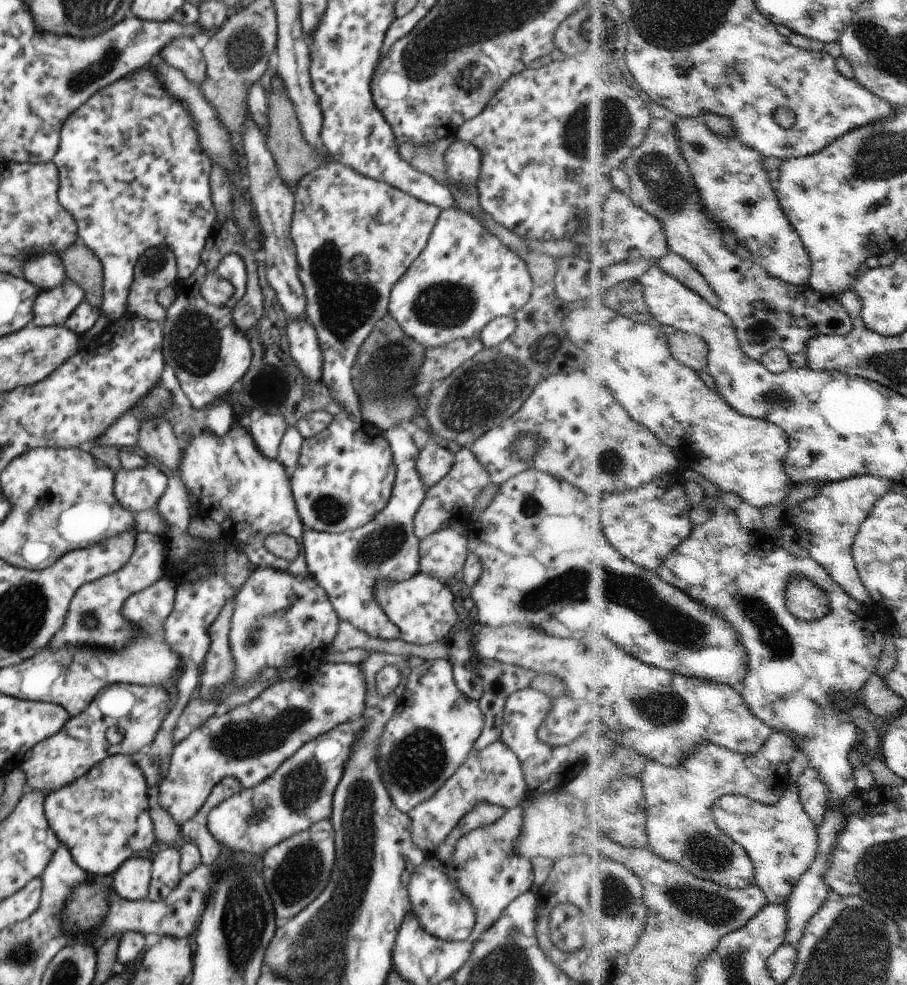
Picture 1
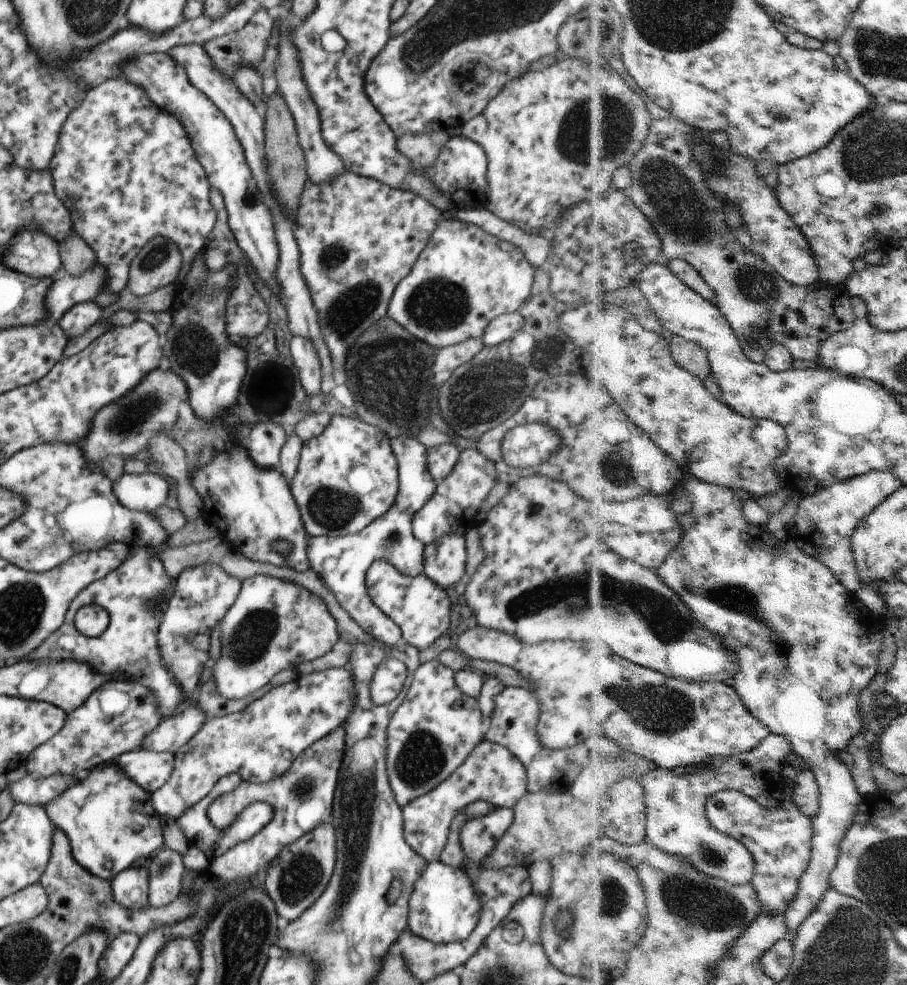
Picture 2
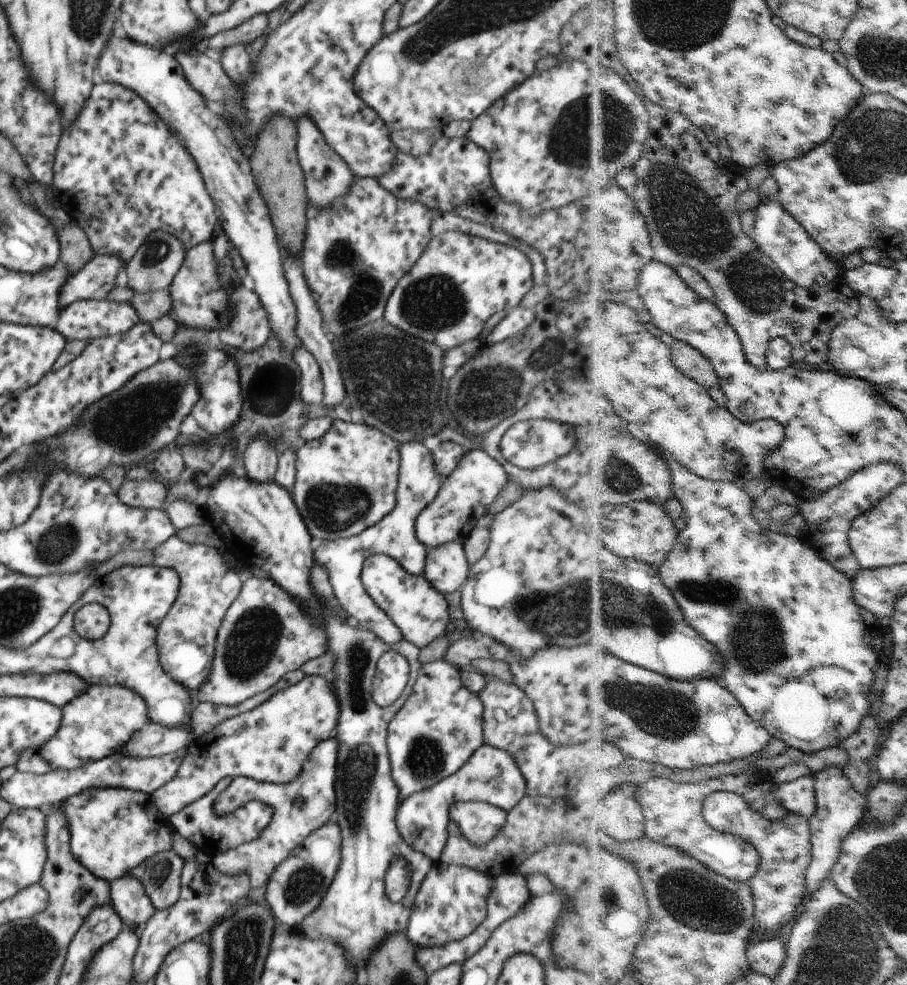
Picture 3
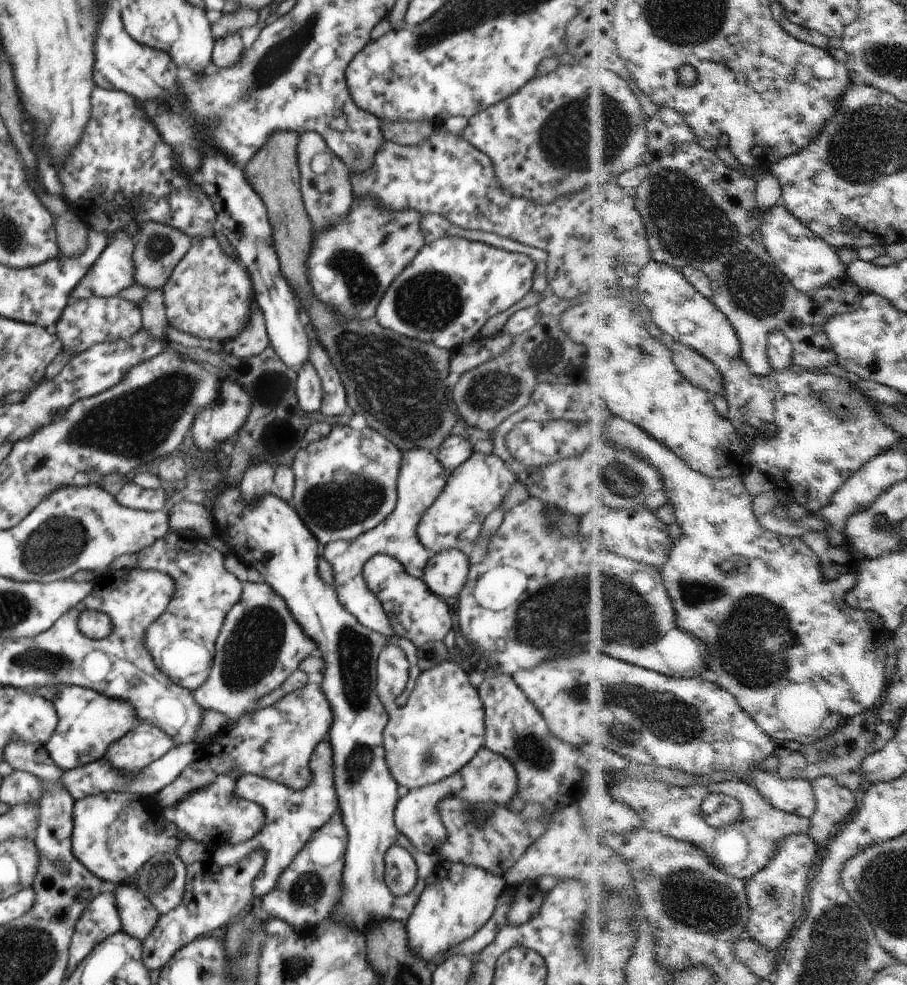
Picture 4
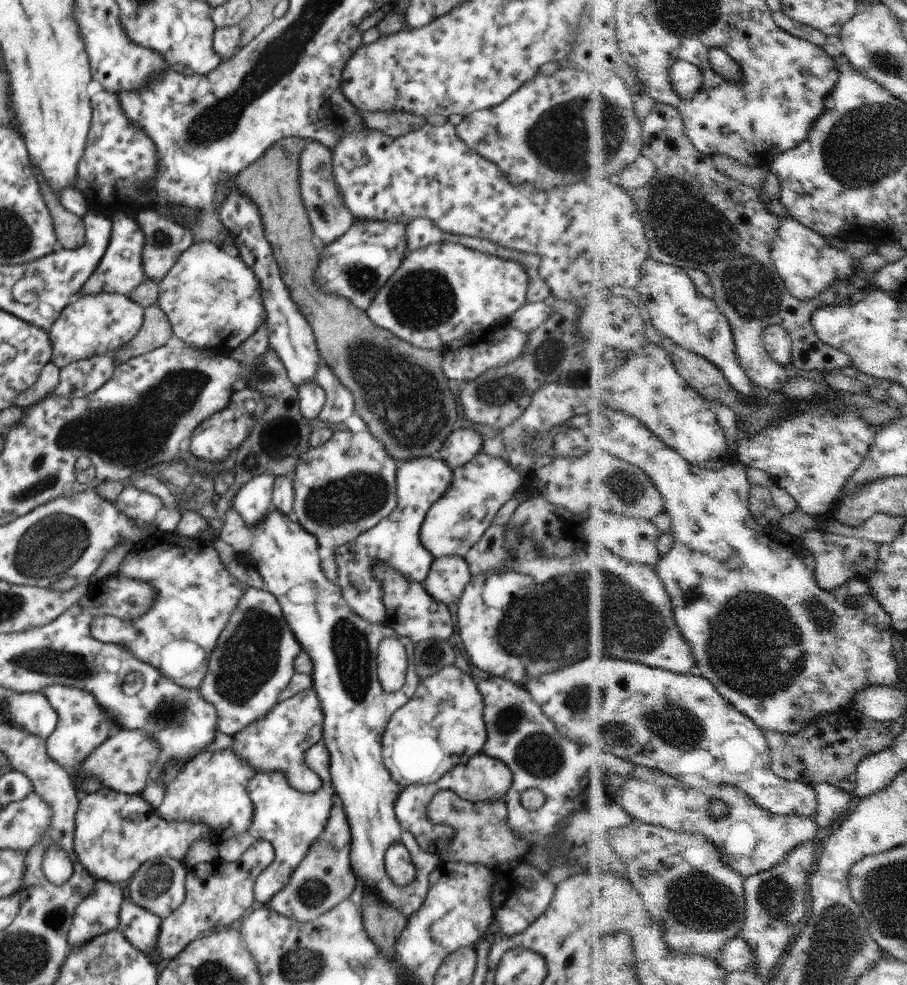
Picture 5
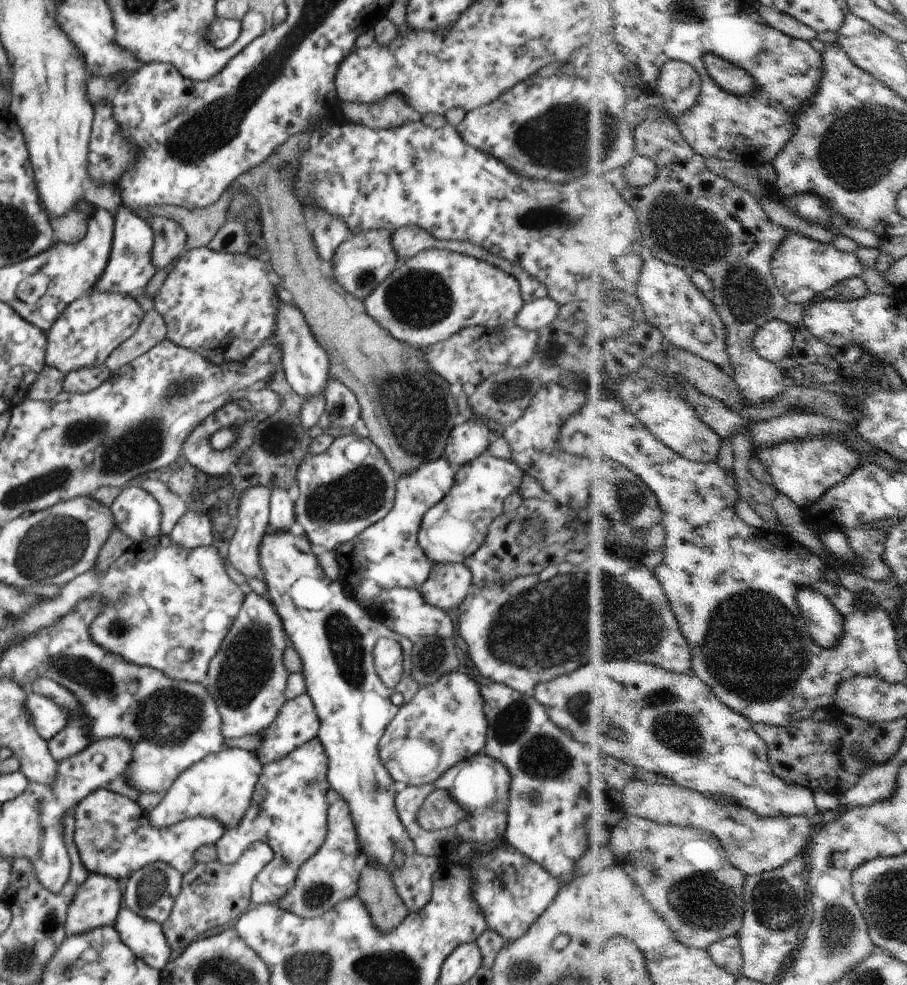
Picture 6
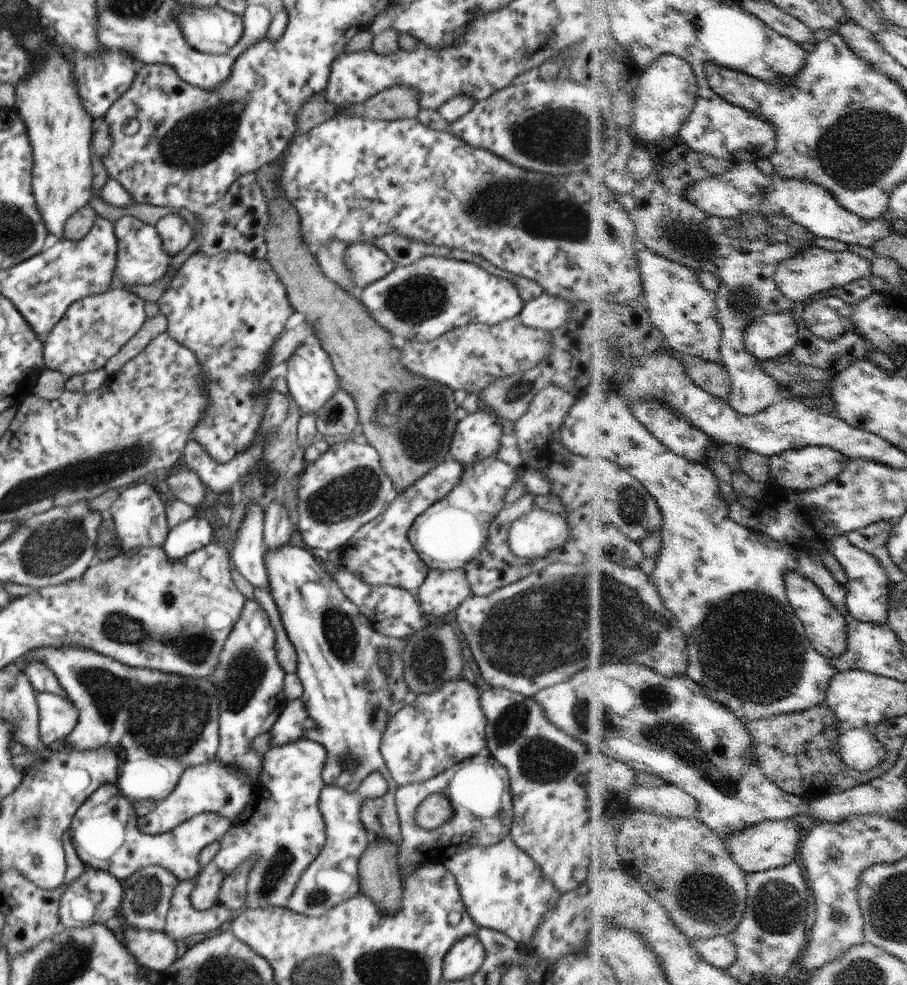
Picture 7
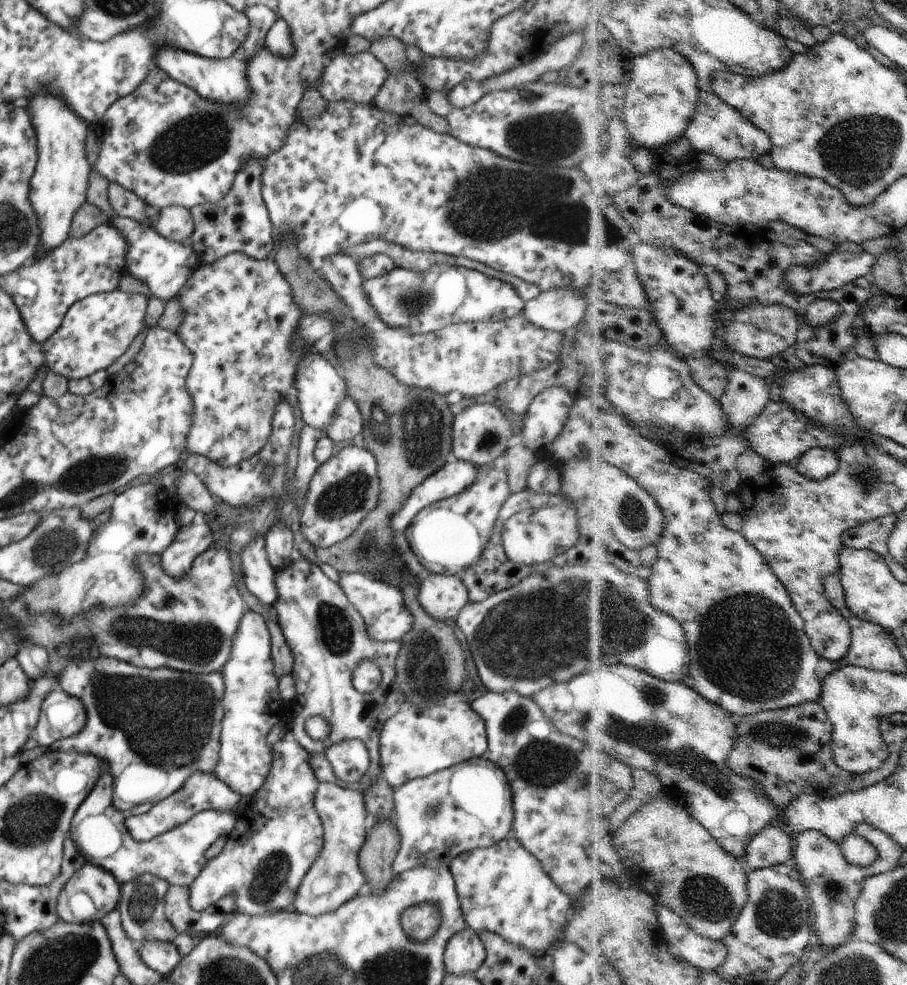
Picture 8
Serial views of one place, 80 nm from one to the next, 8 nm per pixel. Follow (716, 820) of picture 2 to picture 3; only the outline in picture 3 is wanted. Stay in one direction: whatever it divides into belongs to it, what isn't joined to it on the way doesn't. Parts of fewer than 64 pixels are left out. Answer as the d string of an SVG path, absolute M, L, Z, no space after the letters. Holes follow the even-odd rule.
M717 791L706 797L704 802L703 814L713 828L721 832L729 832L739 835L745 841L756 844L760 853L760 866L755 875L749 881L756 902L755 930L774 932L778 938L779 932L787 922L797 920L797 908L801 906L801 900L806 893L806 872L811 864L811 843L812 843L812 826L810 819L801 813L789 811L784 819L770 819L762 812L749 804L744 796L733 791Z

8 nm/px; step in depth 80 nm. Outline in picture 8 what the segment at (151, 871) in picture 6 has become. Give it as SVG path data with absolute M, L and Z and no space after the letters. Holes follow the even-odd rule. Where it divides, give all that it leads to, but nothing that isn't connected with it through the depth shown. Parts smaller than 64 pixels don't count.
M145 873L135 879L120 885L120 898L116 905L120 914L120 923L124 935L127 935L137 945L143 939L160 941L173 940L176 935L171 923L165 918L163 896L171 885L158 876Z

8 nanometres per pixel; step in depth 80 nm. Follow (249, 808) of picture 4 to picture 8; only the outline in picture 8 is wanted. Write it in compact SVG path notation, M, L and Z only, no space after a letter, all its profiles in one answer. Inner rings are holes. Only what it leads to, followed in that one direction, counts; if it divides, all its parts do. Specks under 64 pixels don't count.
M193 772L173 794L166 796L152 808L142 814L127 816L124 818L124 825L129 831L129 834L138 841L148 841L150 838L159 836L177 825L183 824L189 817L192 817L198 812L205 809L214 811L223 811L224 813L238 814L236 807L242 799L243 795L235 792L231 787L228 787L217 775L213 772Z

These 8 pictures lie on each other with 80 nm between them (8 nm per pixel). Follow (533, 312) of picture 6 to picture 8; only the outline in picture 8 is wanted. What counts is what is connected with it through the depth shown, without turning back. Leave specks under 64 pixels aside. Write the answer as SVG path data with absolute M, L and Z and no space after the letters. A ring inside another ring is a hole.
M572 289L543 291L534 299L524 303L521 309L521 316L533 326L563 334L568 328L576 326L582 310L586 307L585 303L585 298L577 295L577 291Z

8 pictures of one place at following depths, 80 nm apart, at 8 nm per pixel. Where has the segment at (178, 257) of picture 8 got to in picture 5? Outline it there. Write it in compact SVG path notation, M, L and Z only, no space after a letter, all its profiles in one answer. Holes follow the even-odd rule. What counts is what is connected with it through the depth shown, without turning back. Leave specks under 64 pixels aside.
M117 212L111 220L111 233L105 254L101 256L101 260L99 260L97 268L93 270L93 274L89 276L89 280L86 280L85 284L81 286L79 294L111 293L127 296L146 278L143 268L141 268L141 250L143 250L143 242L145 242L141 228L137 226L133 217L121 214L121 212Z

